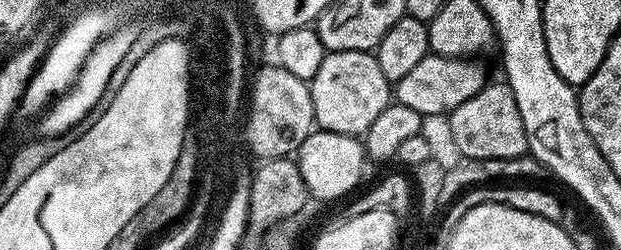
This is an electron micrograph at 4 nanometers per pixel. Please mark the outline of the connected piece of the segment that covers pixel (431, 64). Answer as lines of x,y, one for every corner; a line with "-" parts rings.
428,54
405,74
405,78
394,81
393,96
398,103
417,110
423,117
427,115
449,114
461,102
473,98
488,83
489,76
475,58
460,58
457,56
436,56

